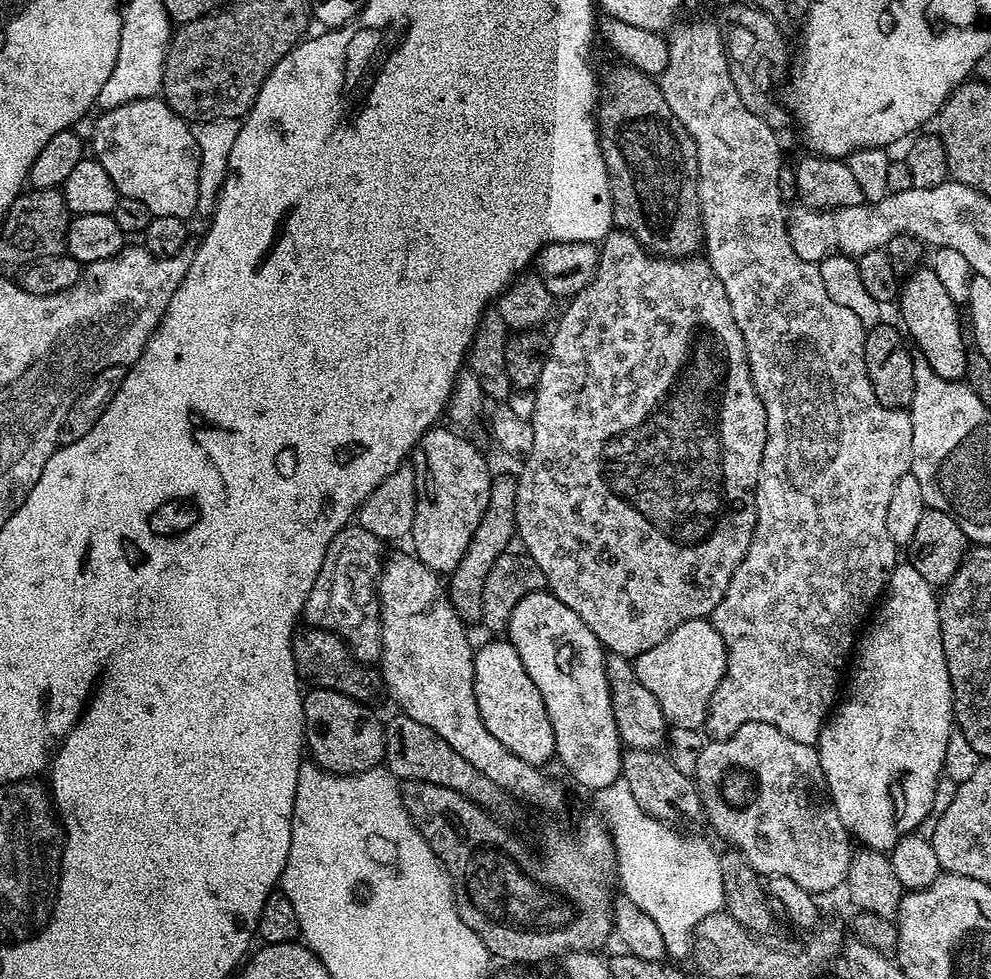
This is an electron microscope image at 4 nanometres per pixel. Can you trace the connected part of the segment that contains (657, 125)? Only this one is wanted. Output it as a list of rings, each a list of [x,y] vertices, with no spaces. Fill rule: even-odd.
[[[620,66],[608,76],[608,81],[603,81],[602,95],[598,100],[598,131],[600,134],[600,153],[604,159],[604,165],[608,171],[608,181],[612,191],[612,218],[617,229],[629,232],[635,236],[636,241],[643,248],[661,258],[687,258],[697,255],[701,251],[704,243],[704,220],[700,216],[700,195],[698,194],[698,158],[696,157],[696,143],[694,138],[678,122],[674,110],[666,106],[666,98],[662,94],[659,83],[646,73],[639,72],[638,69],[629,66]]]

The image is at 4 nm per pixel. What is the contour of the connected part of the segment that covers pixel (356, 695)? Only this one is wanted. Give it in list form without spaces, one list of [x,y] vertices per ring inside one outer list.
[[[301,627],[292,637],[292,653],[296,673],[305,685],[341,692],[361,702],[372,702],[376,691],[381,691],[382,677],[379,671],[367,663],[357,661],[346,641],[326,629]]]

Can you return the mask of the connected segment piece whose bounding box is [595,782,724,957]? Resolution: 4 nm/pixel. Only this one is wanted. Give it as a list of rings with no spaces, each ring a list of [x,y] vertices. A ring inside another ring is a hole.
[[[617,782],[599,789],[595,793],[596,809],[602,817],[605,824],[608,826],[609,832],[612,833],[612,841],[614,842],[614,850],[616,851],[616,871],[618,875],[619,887],[624,887],[623,895],[629,900],[633,900],[644,913],[646,913],[654,923],[658,926],[658,930],[664,939],[664,950],[669,957],[671,956],[685,956],[689,955],[692,947],[693,933],[696,931],[697,924],[700,924],[707,916],[714,915],[715,912],[721,911],[724,908],[724,891],[722,890],[722,866],[720,865],[720,858],[717,849],[712,849],[710,845],[704,840],[699,840],[696,836],[683,836],[683,831],[677,830],[675,827],[666,825],[660,820],[655,820],[650,814],[646,814],[642,810],[642,806],[638,806],[638,802],[634,802],[634,798],[630,794],[627,784]]]

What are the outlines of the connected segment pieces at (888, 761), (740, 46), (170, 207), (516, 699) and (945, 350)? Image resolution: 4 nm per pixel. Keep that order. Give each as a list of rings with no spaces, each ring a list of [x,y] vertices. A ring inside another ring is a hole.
[[[900,562],[890,574],[888,587],[875,609],[870,623],[863,629],[862,635],[854,645],[854,655],[850,660],[850,671],[846,676],[846,687],[843,689],[842,699],[835,705],[834,711],[828,719],[825,720],[818,741],[822,774],[826,778],[828,793],[831,794],[834,806],[838,810],[838,818],[848,827],[849,833],[857,841],[859,841],[858,839],[861,840],[859,843],[863,847],[870,848],[874,852],[887,853],[901,838],[913,835],[919,829],[916,827],[924,819],[929,819],[932,816],[934,790],[942,779],[944,759],[946,758],[946,742],[950,742],[950,734],[953,731],[952,687],[950,686],[950,674],[946,670],[946,654],[942,650],[938,592],[933,584],[926,582],[926,578],[922,578],[922,574],[919,574],[910,562]]]
[[[747,2],[728,4],[724,8],[722,35],[724,47],[728,49],[728,69],[734,78],[738,98],[746,102],[750,114],[758,114],[766,126],[783,130],[790,124],[790,113],[783,103],[776,101],[776,87],[785,83],[790,72],[790,52],[784,41],[784,32],[779,28],[777,17],[763,12],[761,8]]]
[[[163,98],[135,100],[126,106],[105,109],[100,116],[92,130],[90,150],[93,159],[99,162],[114,182],[116,191],[121,196],[142,202],[142,206],[146,206],[153,216],[169,215],[180,219],[192,216],[198,202],[200,152],[189,121],[183,120]]]
[[[492,638],[489,644],[475,649],[474,694],[486,730],[490,730],[490,734],[510,750],[510,754],[518,754],[522,762],[537,766],[547,765],[547,760],[555,757],[554,726],[550,726],[550,714],[546,714],[542,694],[538,694],[538,686],[530,682],[530,674],[526,674],[518,650],[514,650],[507,639]]]
[[[920,266],[903,281],[898,297],[900,316],[904,319],[903,331],[916,343],[915,351],[921,352],[923,363],[927,364],[938,378],[963,381],[968,370],[968,348],[964,344],[964,336],[960,333],[961,309],[946,294],[946,286],[931,266]]]

